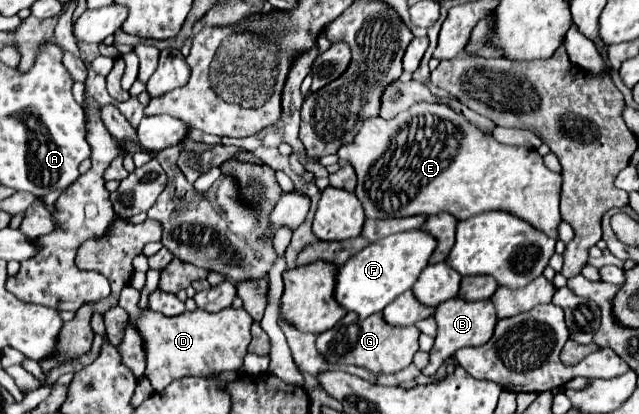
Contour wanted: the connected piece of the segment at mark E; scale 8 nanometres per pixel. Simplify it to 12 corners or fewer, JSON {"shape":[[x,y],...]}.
{"shape":[[446,105],[337,155],[368,219],[506,211],[558,239],[562,175]]}

